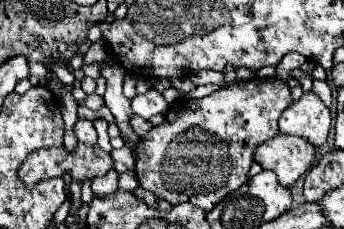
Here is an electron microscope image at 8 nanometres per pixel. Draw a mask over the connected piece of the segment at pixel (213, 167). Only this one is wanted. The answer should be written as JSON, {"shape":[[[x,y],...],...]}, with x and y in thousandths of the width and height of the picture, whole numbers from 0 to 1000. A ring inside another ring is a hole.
{"shape":[[[814,341],[680,358],[581,437],[512,437],[477,533],[407,603],[390,655],[407,812],[500,900],[552,882],[610,926],[657,847],[721,795],[738,655],[814,576],[808,515],[843,454],[843,384]],[[576,760],[616,760],[616,786]]]}

